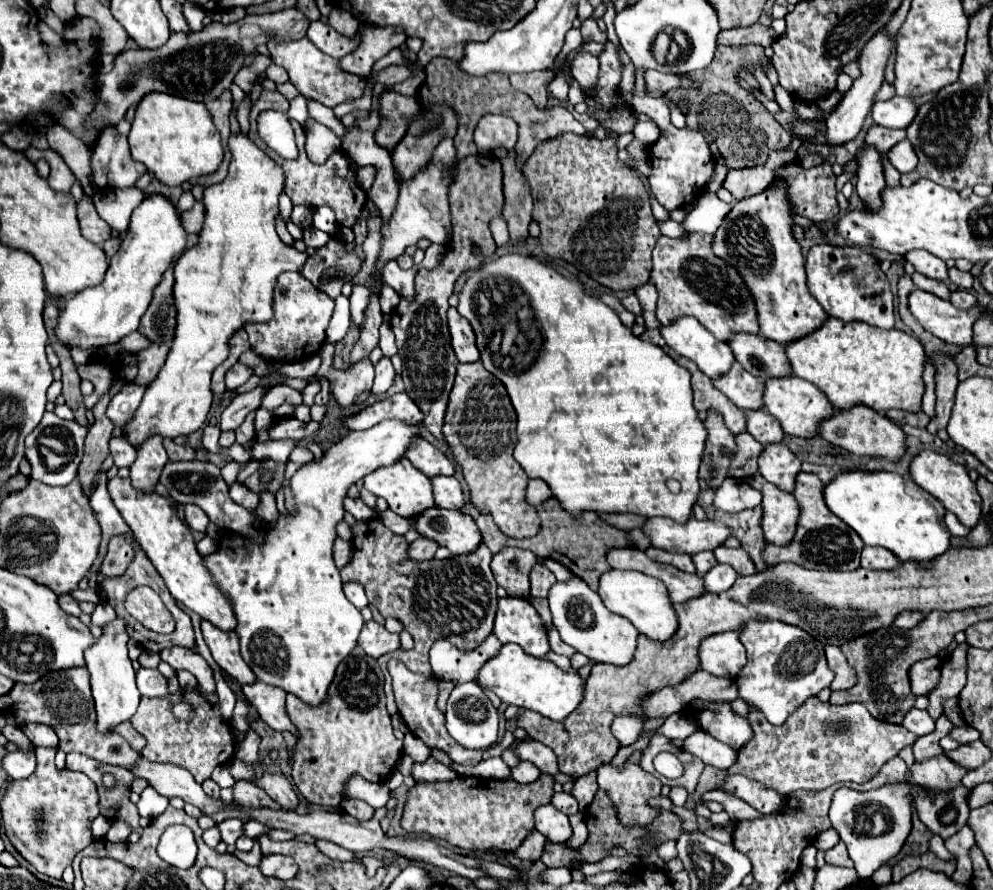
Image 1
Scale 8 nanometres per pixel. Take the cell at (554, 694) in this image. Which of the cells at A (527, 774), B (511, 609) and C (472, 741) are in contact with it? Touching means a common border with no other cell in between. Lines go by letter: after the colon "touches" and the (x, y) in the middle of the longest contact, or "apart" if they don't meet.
A: apart
B: touches (523, 650)
C: touches (478, 684)

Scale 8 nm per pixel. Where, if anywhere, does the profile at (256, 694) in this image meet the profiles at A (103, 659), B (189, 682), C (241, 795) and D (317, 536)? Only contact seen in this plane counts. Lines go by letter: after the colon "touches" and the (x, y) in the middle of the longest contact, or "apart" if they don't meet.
A: apart
B: apart
C: apart
D: touches (272, 685)

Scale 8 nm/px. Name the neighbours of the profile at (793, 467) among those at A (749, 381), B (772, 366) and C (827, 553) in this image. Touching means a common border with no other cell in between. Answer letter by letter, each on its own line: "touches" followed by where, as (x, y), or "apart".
A: apart
B: apart
C: touches (794, 481)

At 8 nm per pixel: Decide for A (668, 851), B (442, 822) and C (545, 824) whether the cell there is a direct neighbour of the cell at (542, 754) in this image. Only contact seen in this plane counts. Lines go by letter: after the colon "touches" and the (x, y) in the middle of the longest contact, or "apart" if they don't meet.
A: apart
B: touches (547, 773)
C: apart

